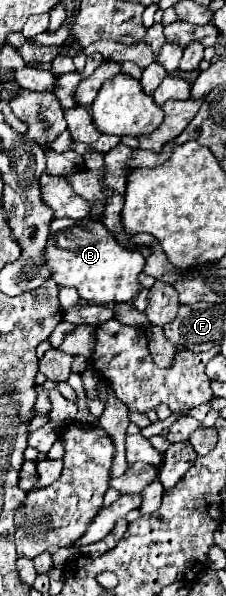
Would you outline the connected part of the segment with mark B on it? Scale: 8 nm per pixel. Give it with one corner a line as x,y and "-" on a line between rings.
54,219
52,233
46,247
46,261
54,269
52,279
60,287
74,287
78,295
88,303
110,305
132,301
140,293
138,275
144,269
146,259
138,249
124,249
118,245
112,231
102,221
86,219

